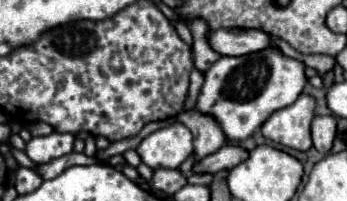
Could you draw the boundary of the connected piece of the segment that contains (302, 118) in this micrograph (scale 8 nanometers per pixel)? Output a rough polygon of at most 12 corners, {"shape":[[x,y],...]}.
{"shape":[[302,93],[262,125],[262,135],[290,149],[312,147],[316,99]]}

